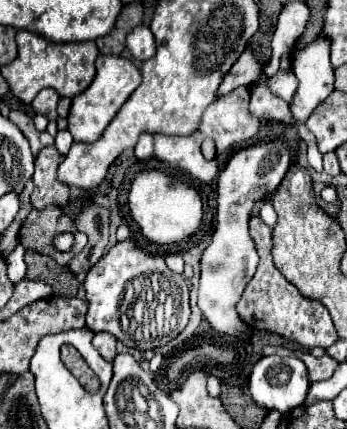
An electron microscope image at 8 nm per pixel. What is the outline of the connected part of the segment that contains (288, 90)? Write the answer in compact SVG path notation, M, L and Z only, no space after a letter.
M279 70L273 78L269 78L267 86L269 86L269 90L271 90L273 94L277 94L277 96L281 96L283 100L291 102L293 96L295 96L295 92L297 92L297 76L295 76L291 70L287 70L287 72Z

